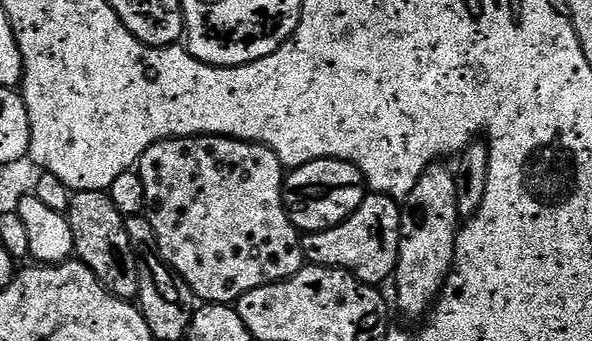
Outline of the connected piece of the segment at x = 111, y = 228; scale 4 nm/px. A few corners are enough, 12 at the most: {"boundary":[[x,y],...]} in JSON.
{"boundary":[[75,191],[74,255],[117,299],[138,299],[126,216],[104,191]]}

